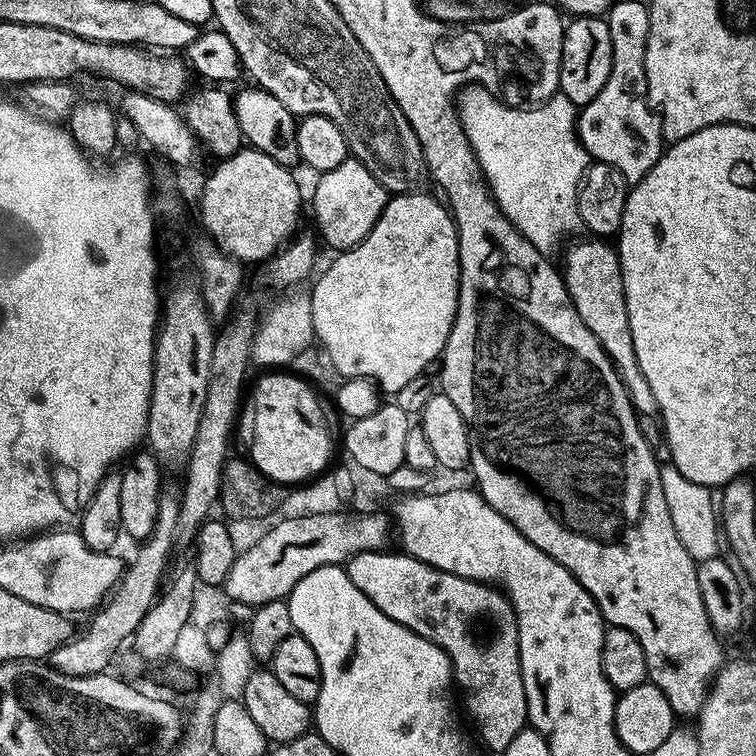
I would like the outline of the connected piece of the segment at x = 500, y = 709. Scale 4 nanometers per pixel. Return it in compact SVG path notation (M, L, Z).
M387 551L362 552L347 561L346 571L350 582L386 614L386 618L394 618L402 626L406 626L414 634L432 640L444 651L452 663L452 674L455 687L464 695L464 704L468 707L468 716L480 735L479 743L496 754L503 754L506 746L514 739L514 734L528 724L528 707L526 706L526 690L522 682L520 669L520 647L518 646L518 630L516 616L512 613L512 604L501 589L491 584L479 584L476 580L458 578L454 574L446 574L434 566L413 560L411 556L397 554L387 556Z

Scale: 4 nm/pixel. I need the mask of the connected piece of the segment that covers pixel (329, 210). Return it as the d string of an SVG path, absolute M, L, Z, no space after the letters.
M355 158L344 160L342 166L334 166L334 170L319 173L317 180L320 181L312 192L312 216L316 219L315 231L319 239L336 248L337 253L358 246L366 234L374 230L374 222L378 222L388 204L390 193L384 189L382 182L378 182L378 178L374 178L374 174L370 174L370 170L366 170L361 160Z

